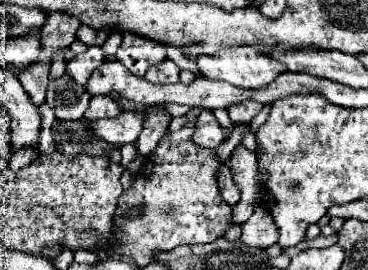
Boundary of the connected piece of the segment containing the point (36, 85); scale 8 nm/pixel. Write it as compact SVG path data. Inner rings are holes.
M24 71L24 73L18 75L18 79L20 79L20 83L24 85L26 93L30 95L32 103L34 103L36 107L40 107L40 105L44 103L44 99L46 99L48 77L26 77L26 71Z

